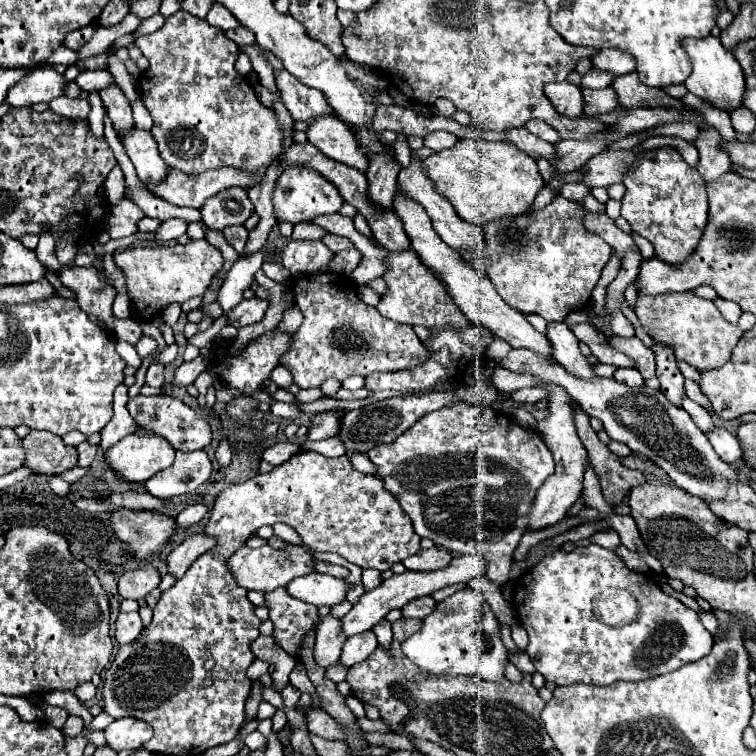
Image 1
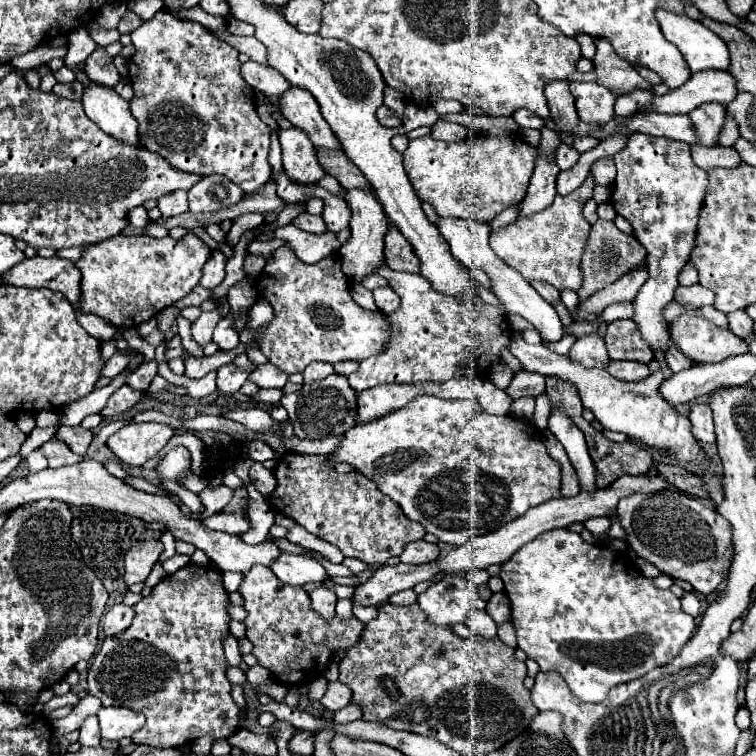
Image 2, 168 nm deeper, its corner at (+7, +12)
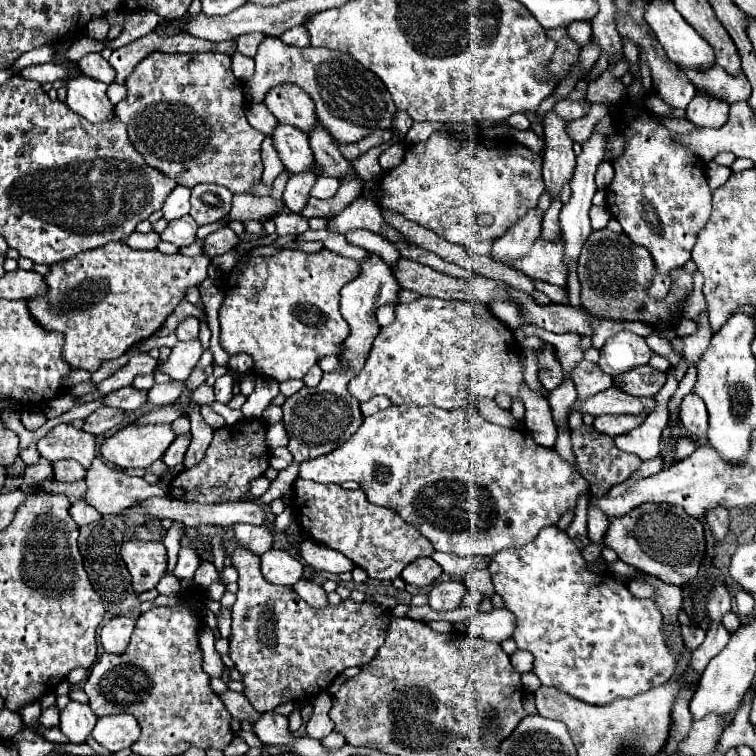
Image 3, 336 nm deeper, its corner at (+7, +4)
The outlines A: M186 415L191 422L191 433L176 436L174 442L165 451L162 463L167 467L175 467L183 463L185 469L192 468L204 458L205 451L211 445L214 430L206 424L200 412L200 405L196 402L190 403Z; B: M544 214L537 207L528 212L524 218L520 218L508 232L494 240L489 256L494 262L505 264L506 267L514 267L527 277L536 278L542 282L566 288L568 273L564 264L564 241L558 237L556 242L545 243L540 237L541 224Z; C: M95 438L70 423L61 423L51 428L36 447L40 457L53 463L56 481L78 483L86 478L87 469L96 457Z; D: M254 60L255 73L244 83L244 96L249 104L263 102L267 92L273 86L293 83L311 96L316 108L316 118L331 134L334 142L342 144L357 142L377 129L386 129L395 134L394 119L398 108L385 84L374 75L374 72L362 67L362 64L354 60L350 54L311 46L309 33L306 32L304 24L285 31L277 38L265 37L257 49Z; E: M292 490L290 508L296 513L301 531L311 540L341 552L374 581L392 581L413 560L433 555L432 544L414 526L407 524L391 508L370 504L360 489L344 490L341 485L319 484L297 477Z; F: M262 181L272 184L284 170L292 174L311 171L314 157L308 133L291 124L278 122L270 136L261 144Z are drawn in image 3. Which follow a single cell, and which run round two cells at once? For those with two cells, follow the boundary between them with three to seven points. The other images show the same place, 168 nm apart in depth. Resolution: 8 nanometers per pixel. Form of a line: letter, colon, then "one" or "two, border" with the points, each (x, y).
A: two, border (191, 433), (191, 439), (182, 462)
B: two, border (540, 237), (522, 257), (516, 259), (511, 264), (512, 266)
C: two, border (53, 463), (61, 458), (72, 458), (86, 469)
D: two, border (278, 36), (282, 43), (296, 47), (309, 45)
E: one
F: two, border (270, 136), (272, 145), (286, 169)

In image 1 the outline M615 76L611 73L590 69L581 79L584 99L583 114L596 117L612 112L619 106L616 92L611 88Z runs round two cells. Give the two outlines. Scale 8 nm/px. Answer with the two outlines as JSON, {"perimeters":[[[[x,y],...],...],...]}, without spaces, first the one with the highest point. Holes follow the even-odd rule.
{"perimeters":[[[[590,69],[581,79],[581,85],[584,88],[602,89],[611,87],[615,76],[611,73]]],[[[581,87],[584,99],[583,114],[588,117],[596,117],[612,112],[619,106],[616,92],[611,87],[591,89]]]]}

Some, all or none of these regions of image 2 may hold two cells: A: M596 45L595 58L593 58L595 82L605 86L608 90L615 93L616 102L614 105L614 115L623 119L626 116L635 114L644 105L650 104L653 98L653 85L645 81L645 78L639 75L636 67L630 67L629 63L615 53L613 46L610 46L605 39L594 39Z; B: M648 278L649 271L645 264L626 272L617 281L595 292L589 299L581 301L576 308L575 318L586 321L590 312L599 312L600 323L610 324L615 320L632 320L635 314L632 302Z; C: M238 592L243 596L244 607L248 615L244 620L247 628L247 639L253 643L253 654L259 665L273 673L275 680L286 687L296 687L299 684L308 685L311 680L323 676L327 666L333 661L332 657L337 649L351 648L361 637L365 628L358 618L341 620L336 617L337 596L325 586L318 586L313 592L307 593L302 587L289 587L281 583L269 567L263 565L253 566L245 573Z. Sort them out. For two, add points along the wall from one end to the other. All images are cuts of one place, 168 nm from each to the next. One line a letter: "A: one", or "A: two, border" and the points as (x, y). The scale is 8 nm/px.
A: two, border (651, 91), (648, 89), (635, 89), (616, 97)
B: two, border (631, 303), (624, 300), (616, 301), (610, 303), (600, 312)
C: two, border (309, 593), (312, 608), (319, 615), (327, 620), (336, 617)

